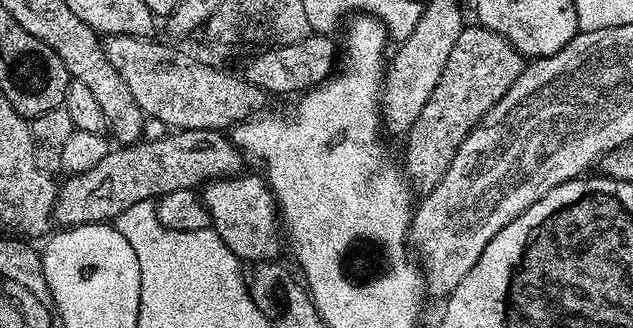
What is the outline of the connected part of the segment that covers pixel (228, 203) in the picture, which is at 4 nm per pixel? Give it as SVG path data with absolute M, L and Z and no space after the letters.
M241 173L227 179L213 179L202 187L202 198L211 230L242 261L252 259L253 264L272 261L277 258L282 243L282 220L278 214L275 195L268 187L267 179L259 174Z

